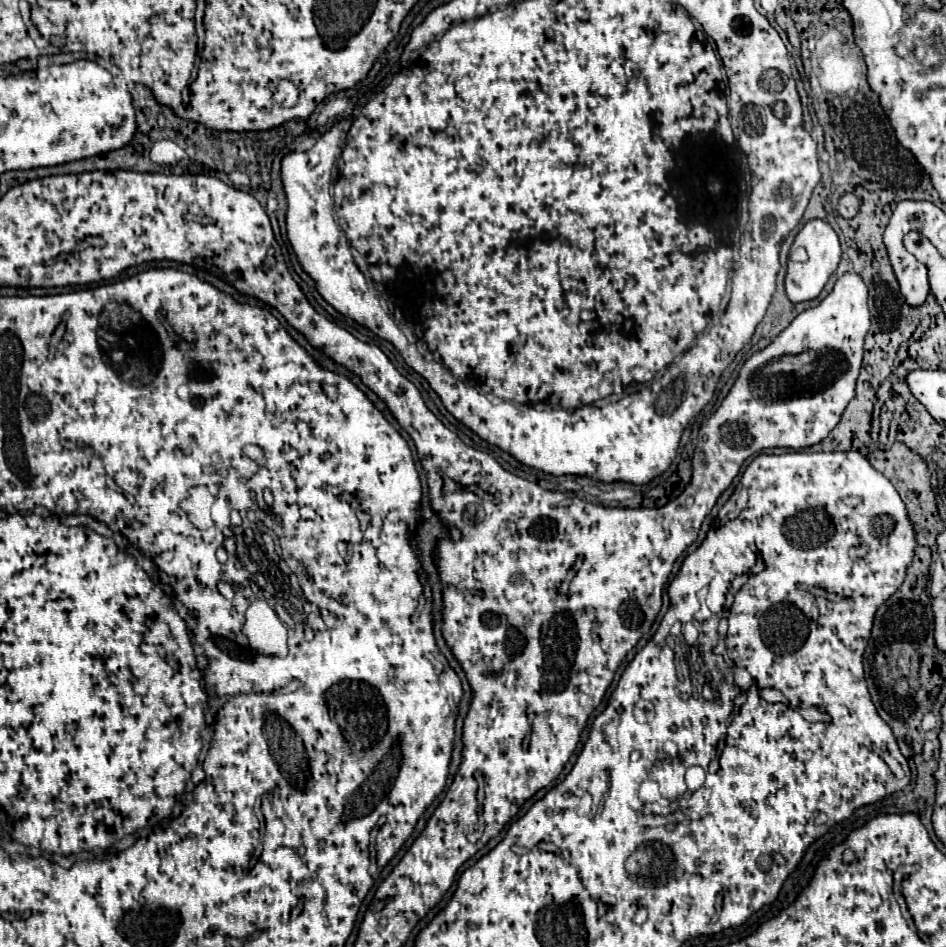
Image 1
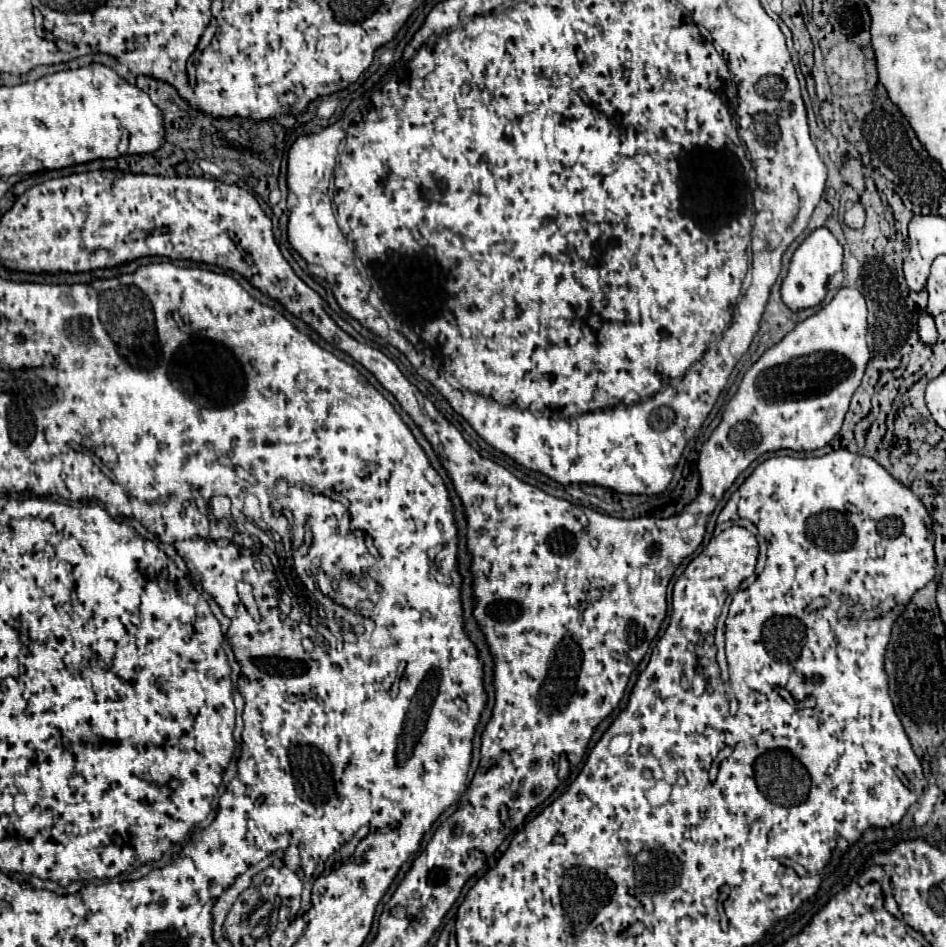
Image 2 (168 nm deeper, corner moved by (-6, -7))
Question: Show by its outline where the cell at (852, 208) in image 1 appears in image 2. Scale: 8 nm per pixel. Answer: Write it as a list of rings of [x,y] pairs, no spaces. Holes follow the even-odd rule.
[[[856,203],[850,211],[846,211],[844,223],[846,223],[850,229],[862,229],[862,227],[864,227],[864,207],[862,207],[860,203]]]

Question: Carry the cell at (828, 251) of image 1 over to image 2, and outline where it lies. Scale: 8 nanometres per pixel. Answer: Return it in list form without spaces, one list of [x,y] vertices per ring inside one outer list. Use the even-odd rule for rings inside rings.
[[[826,227],[812,231],[794,251],[790,267],[788,267],[788,275],[782,281],[780,295],[782,295],[784,305],[792,311],[818,305],[826,297],[830,277],[838,271],[842,271],[842,245]]]

